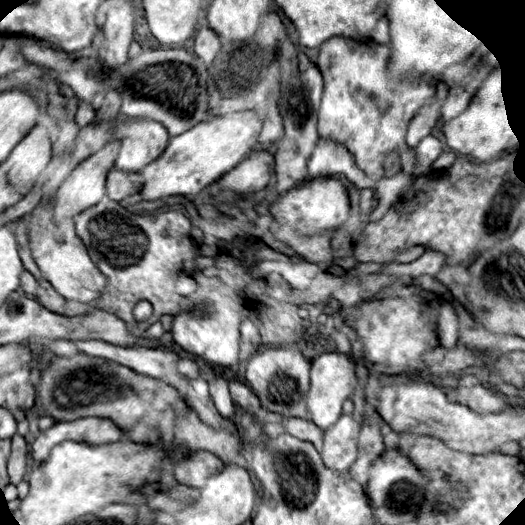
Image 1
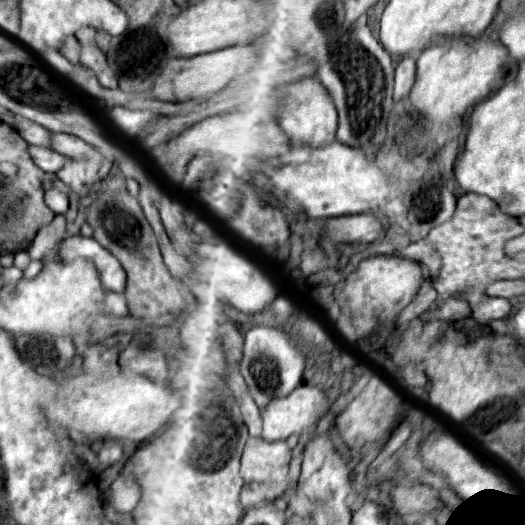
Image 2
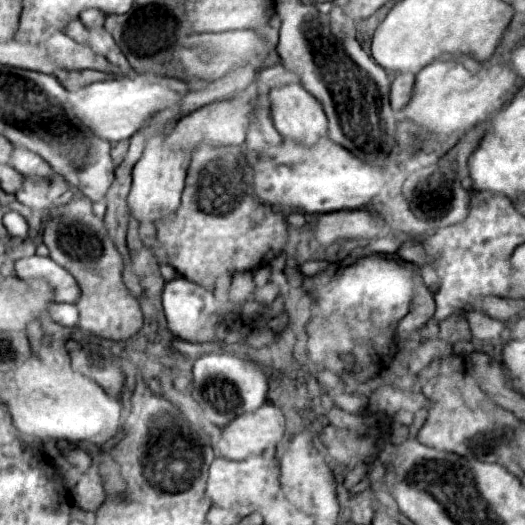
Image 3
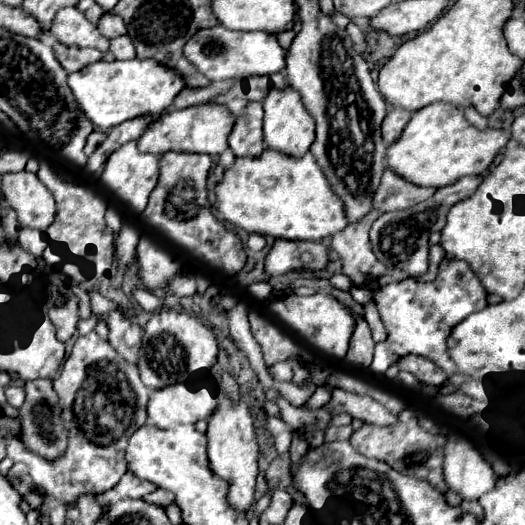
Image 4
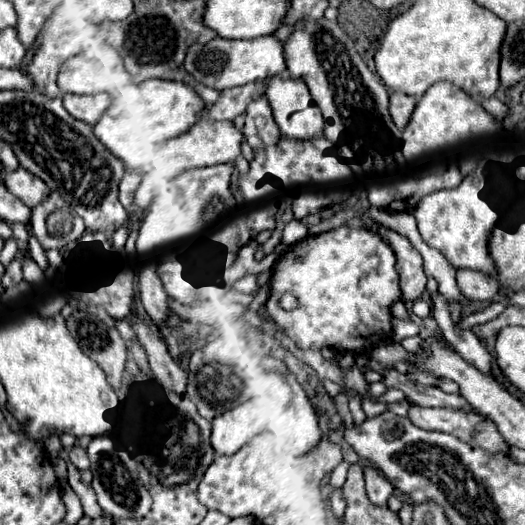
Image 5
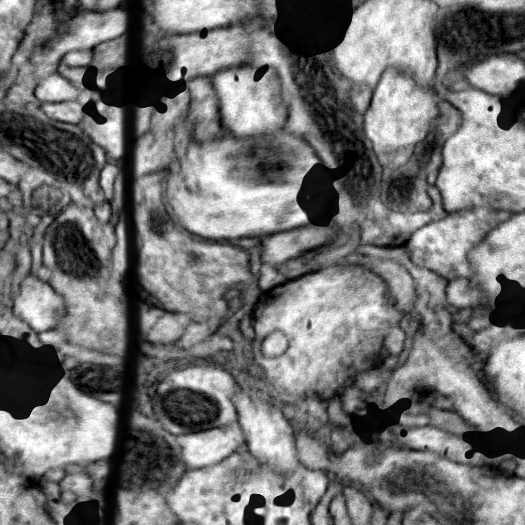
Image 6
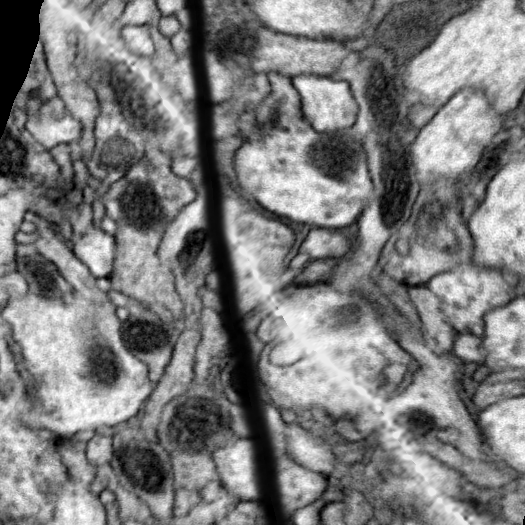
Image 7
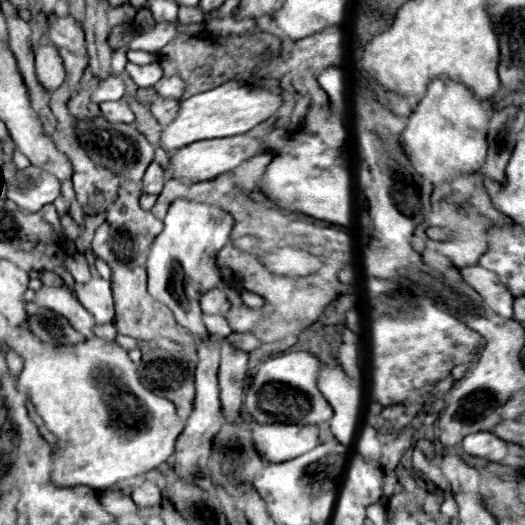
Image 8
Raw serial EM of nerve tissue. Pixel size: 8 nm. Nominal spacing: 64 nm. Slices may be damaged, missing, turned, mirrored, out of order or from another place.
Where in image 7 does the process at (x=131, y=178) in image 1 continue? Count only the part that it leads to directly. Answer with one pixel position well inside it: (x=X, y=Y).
(x=289, y=105)

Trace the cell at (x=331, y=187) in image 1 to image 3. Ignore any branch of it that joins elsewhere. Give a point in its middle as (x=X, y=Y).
(x=357, y=314)

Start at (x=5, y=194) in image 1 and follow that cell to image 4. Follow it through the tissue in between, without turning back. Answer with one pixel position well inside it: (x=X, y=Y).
(x=221, y=54)

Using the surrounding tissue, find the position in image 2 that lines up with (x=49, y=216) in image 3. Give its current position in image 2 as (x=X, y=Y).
(x=88, y=192)

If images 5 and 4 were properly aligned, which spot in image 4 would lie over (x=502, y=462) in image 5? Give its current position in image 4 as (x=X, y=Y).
(x=434, y=499)

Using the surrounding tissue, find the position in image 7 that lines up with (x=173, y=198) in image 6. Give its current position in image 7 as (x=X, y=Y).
(x=251, y=168)

